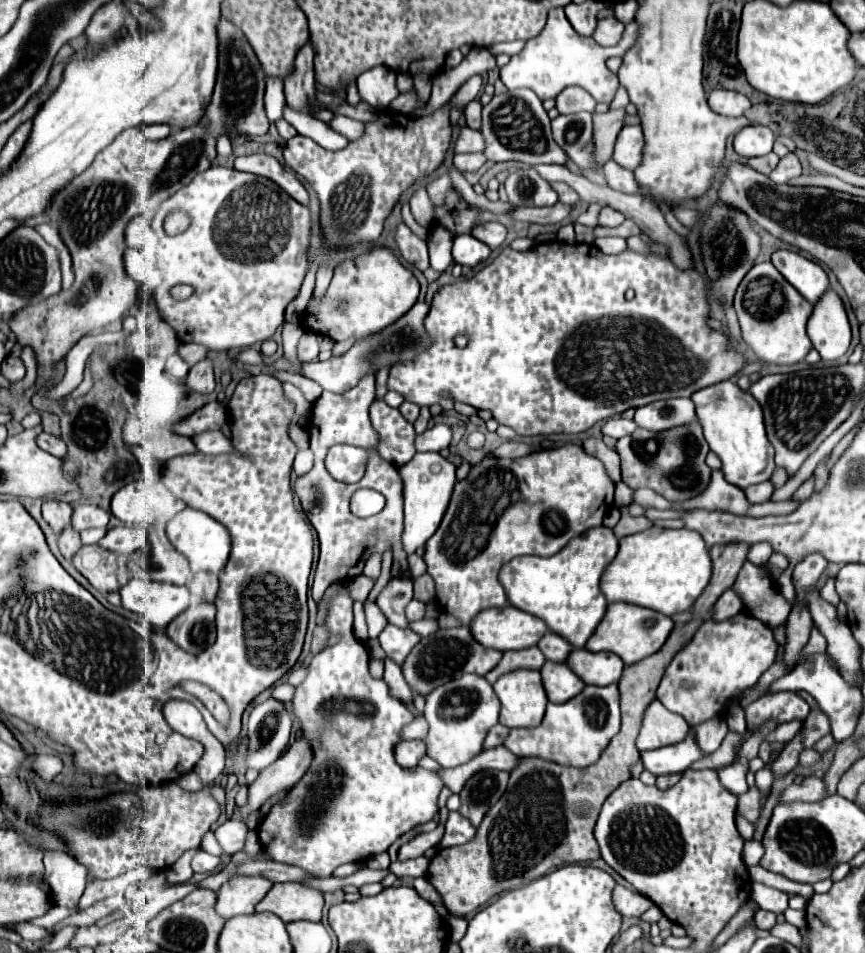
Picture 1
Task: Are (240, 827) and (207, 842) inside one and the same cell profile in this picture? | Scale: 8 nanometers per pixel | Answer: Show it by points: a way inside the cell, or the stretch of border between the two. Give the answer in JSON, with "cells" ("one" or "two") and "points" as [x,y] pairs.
{"cells":"two","points":[[214,832],[216,839],[218,840],[218,843],[220,843],[221,845],[221,850],[223,850],[223,857]]}

